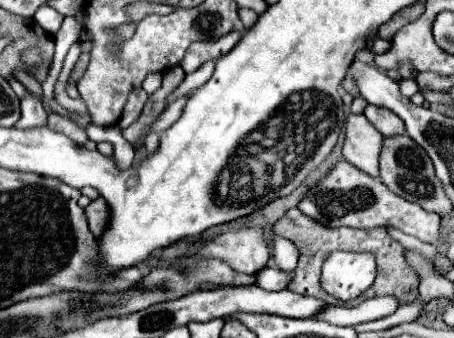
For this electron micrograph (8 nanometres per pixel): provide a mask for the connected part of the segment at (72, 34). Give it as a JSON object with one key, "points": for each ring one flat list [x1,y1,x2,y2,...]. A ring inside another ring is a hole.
{"points":[[75,17,64,18,59,31,54,35,55,52,46,80,42,83,46,100,53,98,54,86,62,70,64,59,70,47,80,39,81,29]]}

